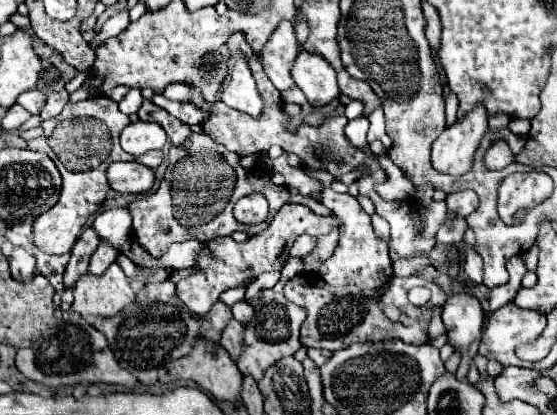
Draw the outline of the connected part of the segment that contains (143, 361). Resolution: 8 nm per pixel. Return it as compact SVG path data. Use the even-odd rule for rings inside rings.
M167 279L163 283L145 285L137 293L135 301L127 305L127 309L115 317L97 317L93 325L107 337L117 363L135 375L141 383L151 385L157 381L157 371L165 365L165 359L179 359L187 355L195 343L193 339L199 335L219 343L227 319L231 319L231 307L223 301L217 301L207 315L195 317L189 309L181 307L181 301L175 293L175 283Z

